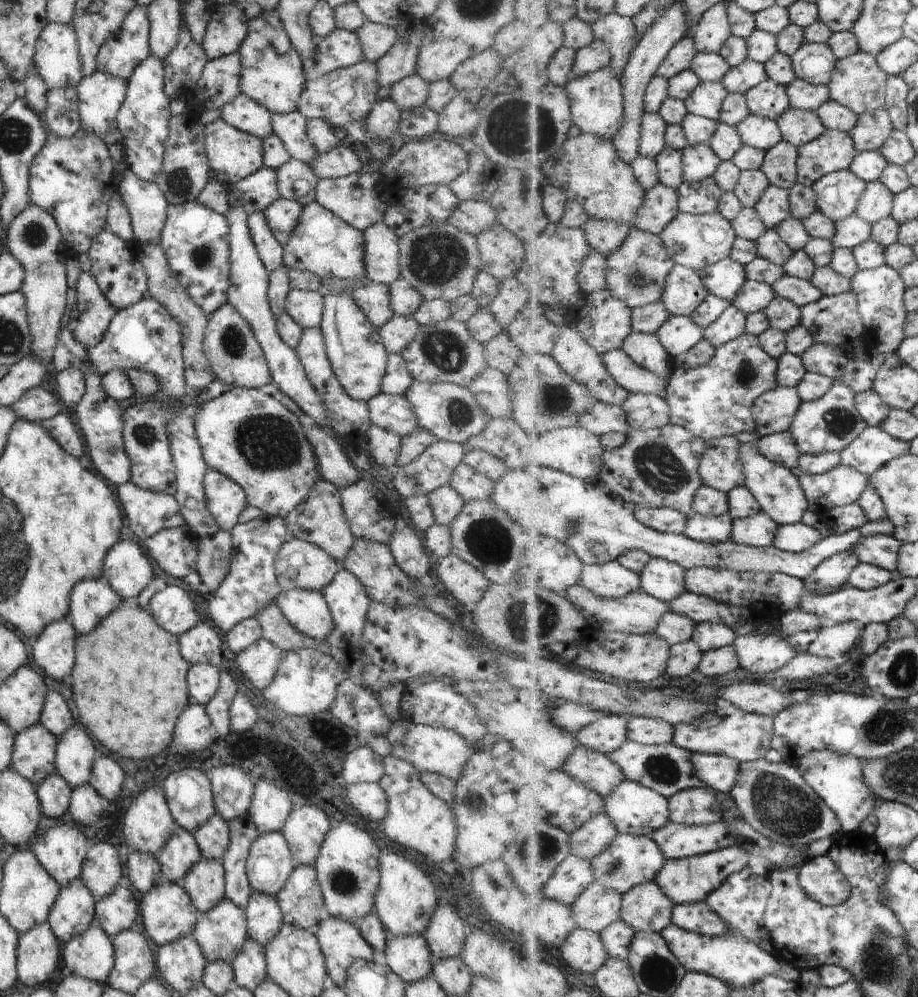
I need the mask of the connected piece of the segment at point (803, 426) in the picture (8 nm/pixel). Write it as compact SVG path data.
M842 376L835 380L834 388L824 398L805 402L800 407L790 432L797 440L802 455L823 455L843 453L868 427L869 424L858 410L857 394Z

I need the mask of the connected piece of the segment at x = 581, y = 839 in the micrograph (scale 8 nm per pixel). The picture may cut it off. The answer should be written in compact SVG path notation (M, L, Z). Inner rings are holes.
M606 812L572 834L573 854L593 861L613 845L619 834L617 824Z

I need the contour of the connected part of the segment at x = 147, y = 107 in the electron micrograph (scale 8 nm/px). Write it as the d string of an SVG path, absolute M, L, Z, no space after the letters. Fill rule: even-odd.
M154 55L145 58L132 73L126 87L124 102L116 115L117 128L126 142L129 169L140 180L154 183L162 170L165 142L169 133L171 100L164 92L163 61Z

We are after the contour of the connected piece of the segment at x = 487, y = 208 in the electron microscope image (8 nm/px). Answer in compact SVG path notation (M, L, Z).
M460 201L447 222L476 236L497 222L497 212L489 201Z

